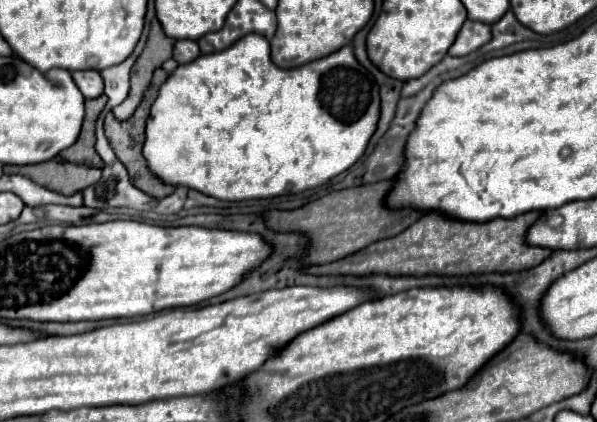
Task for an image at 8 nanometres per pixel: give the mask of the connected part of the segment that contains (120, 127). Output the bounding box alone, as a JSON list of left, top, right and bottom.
[104,69,174,199]

